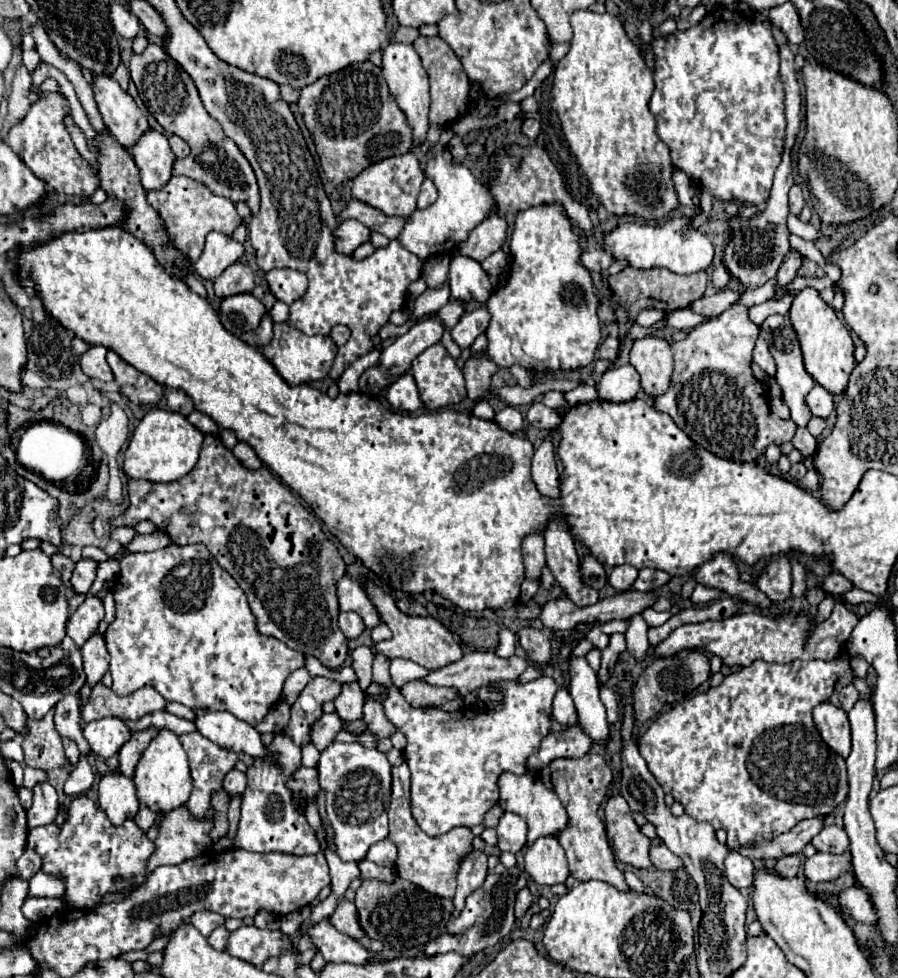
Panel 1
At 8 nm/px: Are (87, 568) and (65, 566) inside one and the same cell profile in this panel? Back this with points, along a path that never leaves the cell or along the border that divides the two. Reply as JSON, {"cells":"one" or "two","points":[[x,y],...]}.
{"cells":"two","points":[[72,593],[73,586],[71,583],[71,577],[75,568],[75,564]]}

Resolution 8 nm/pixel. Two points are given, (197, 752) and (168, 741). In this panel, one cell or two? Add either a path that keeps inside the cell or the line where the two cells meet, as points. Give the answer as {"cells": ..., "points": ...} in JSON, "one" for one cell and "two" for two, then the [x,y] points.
{"cells":"two","points":[[179,737],[189,760],[193,784],[192,793],[184,805]]}

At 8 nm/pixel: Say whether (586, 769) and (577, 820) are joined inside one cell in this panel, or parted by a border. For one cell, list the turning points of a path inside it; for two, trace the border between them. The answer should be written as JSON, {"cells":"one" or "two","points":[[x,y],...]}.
{"cells":"one","points":[[576,777],[584,789]]}

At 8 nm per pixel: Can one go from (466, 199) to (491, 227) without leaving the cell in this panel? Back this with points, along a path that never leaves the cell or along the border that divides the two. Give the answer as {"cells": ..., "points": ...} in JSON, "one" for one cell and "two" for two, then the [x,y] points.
{"cells":"two","points":[[456,252],[457,247],[464,240],[468,239],[469,233],[480,222],[483,222],[496,212]]}

